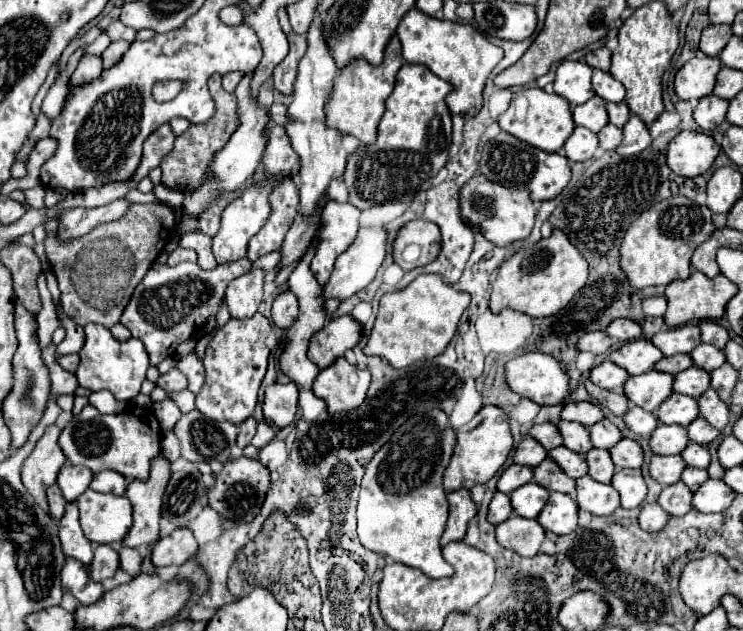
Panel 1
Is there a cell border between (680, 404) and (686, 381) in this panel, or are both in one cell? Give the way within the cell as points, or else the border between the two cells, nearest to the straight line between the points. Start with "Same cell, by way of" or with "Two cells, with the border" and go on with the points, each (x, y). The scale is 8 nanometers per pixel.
Two cells, with the border (673, 392), (681, 393), (682, 395), (688, 395), (688, 397), (694, 397), (694, 399), (698, 400)

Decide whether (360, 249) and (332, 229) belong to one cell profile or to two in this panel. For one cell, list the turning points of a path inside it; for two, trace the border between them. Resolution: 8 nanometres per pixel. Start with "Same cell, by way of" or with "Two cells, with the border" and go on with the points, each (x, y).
Two cells, with the border (321, 286), (328, 282), (336, 259), (354, 242), (359, 228)

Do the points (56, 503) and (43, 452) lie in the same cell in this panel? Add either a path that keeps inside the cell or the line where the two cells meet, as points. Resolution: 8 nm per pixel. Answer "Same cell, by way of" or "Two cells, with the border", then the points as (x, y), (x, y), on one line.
Two cells, with the border (46, 510), (48, 506), (46, 491), (48, 490), (48, 487), (51, 487), (52, 485), (56, 484)

